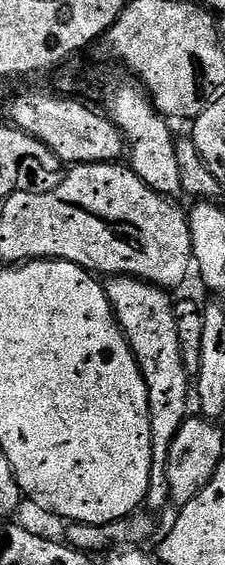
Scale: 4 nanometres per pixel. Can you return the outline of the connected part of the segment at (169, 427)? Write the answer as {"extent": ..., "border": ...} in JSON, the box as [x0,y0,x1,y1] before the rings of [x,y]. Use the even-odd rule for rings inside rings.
{"extent":[105,275,192,515],"border":[[[114,275],[105,282],[105,286],[110,306],[114,308],[114,317],[126,334],[126,341],[130,344],[134,358],[138,360],[148,387],[152,423],[152,475],[148,475],[144,505],[151,514],[158,515],[165,505],[171,504],[168,455],[172,451],[172,439],[176,439],[176,431],[180,431],[192,409],[192,377],[184,367],[180,335],[176,335],[176,301],[170,298],[173,296],[167,290],[150,285],[139,277]]]}

